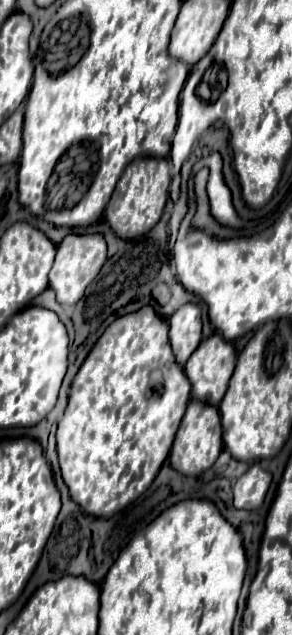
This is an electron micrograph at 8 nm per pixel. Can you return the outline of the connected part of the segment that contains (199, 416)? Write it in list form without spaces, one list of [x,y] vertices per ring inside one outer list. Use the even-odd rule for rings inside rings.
[[[191,400],[187,406],[187,412],[181,420],[181,426],[177,430],[171,454],[169,454],[169,462],[175,470],[179,470],[185,476],[199,476],[201,472],[205,472],[207,468],[213,466],[213,462],[217,460],[219,452],[223,450],[223,440],[221,440],[221,416],[219,410],[211,404],[199,402],[199,400]]]

